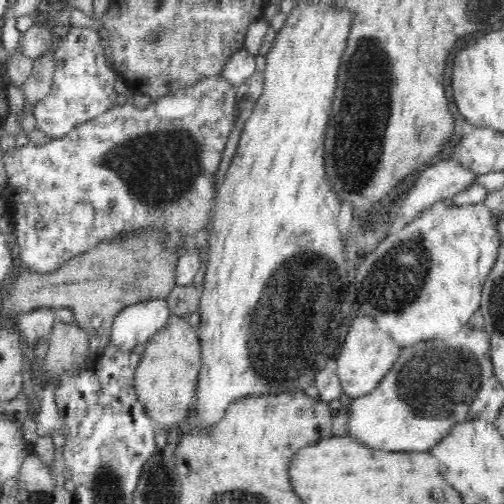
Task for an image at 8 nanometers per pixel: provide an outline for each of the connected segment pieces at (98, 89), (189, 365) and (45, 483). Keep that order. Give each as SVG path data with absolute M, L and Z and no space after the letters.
M73 28L60 36L54 54L54 74L50 92L36 102L33 115L37 127L52 139L66 136L82 122L88 122L114 107L116 102L116 74L112 63L102 47L98 31L88 28Z
M172 316L144 345L144 354L134 374L136 395L154 423L156 433L168 431L172 425L187 420L194 405L201 370L200 336L187 317Z
M35 453L26 456L20 474L18 474L18 485L28 493L52 493L56 486L56 472L42 463L42 459Z

